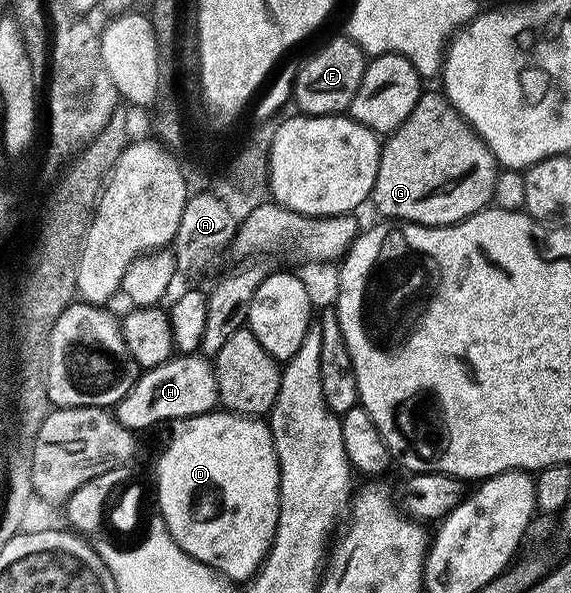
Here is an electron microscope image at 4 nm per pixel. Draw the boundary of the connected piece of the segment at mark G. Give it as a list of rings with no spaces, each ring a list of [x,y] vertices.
[[[424,92],[420,94],[417,104],[413,108],[413,112],[409,112],[409,116],[400,126],[391,134],[386,135],[385,141],[382,143],[379,151],[379,163],[377,164],[377,180],[371,189],[370,205],[375,205],[375,210],[379,214],[384,214],[387,218],[400,218],[399,222],[403,224],[414,224],[417,226],[456,226],[459,222],[465,221],[469,216],[473,216],[477,212],[488,209],[492,205],[494,196],[494,182],[497,180],[500,167],[497,165],[493,152],[485,145],[483,139],[472,130],[471,125],[463,119],[462,116],[451,105],[451,101],[447,99],[446,94],[436,92]]]

